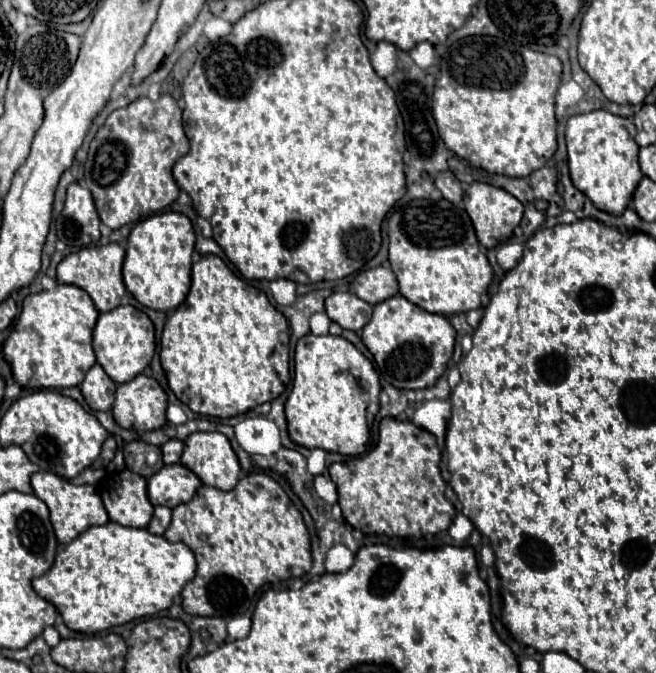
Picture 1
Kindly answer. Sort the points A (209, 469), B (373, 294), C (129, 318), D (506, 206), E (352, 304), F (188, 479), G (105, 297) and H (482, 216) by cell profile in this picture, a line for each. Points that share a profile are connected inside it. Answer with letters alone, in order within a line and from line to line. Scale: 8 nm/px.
A
B
C
D H
E
F
G

